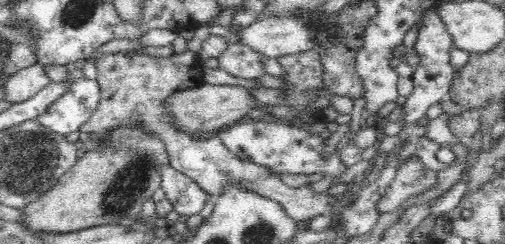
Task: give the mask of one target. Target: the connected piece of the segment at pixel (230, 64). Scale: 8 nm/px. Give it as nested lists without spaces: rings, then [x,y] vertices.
[[[240,43],[229,44],[218,58],[218,68],[237,78],[255,80],[265,73],[261,59],[261,55],[249,52]]]

